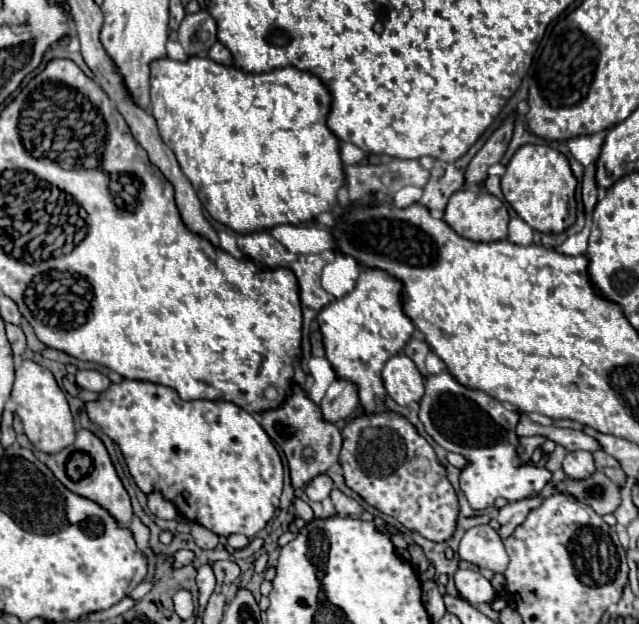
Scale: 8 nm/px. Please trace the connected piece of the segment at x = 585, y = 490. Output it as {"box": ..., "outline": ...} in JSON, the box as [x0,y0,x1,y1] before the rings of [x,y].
{"box":[557,472,619,514],"outline":[[[595,472],[585,480],[565,480],[557,484],[561,492],[575,496],[579,502],[589,504],[597,514],[611,514],[619,506],[619,486],[603,472]]]}

